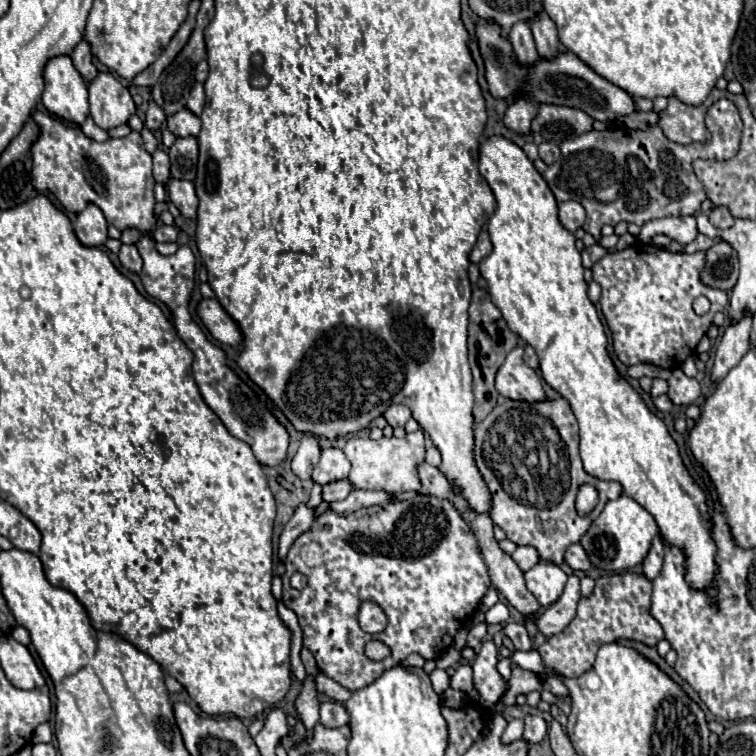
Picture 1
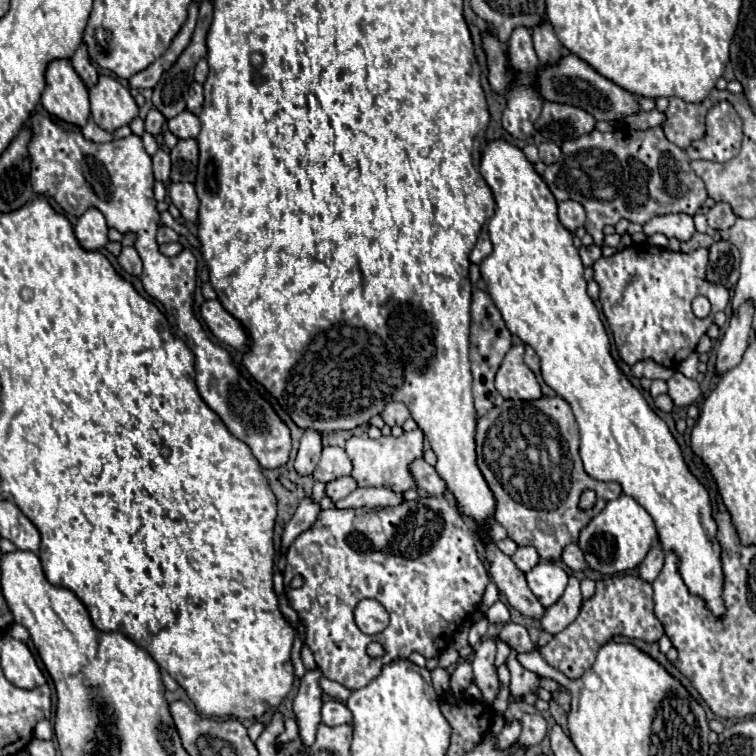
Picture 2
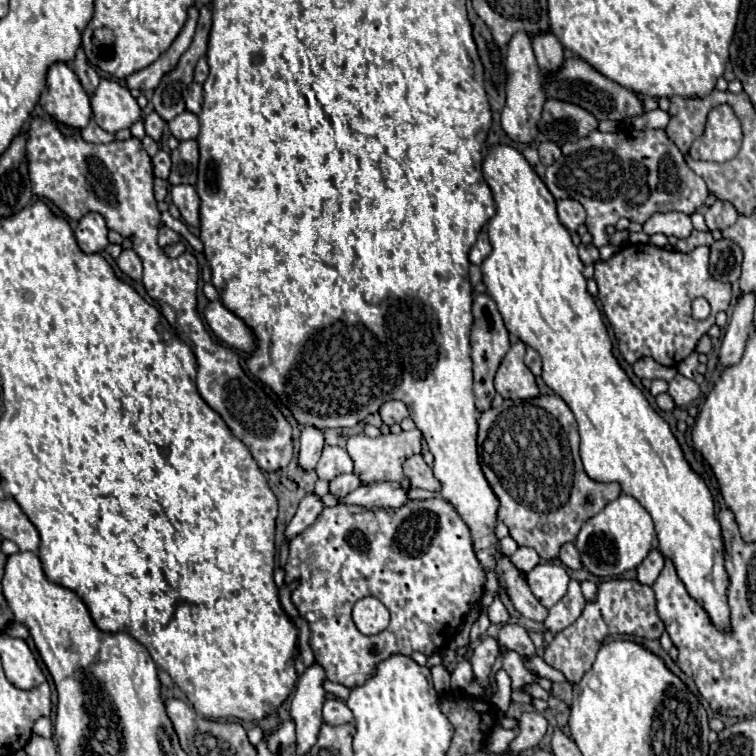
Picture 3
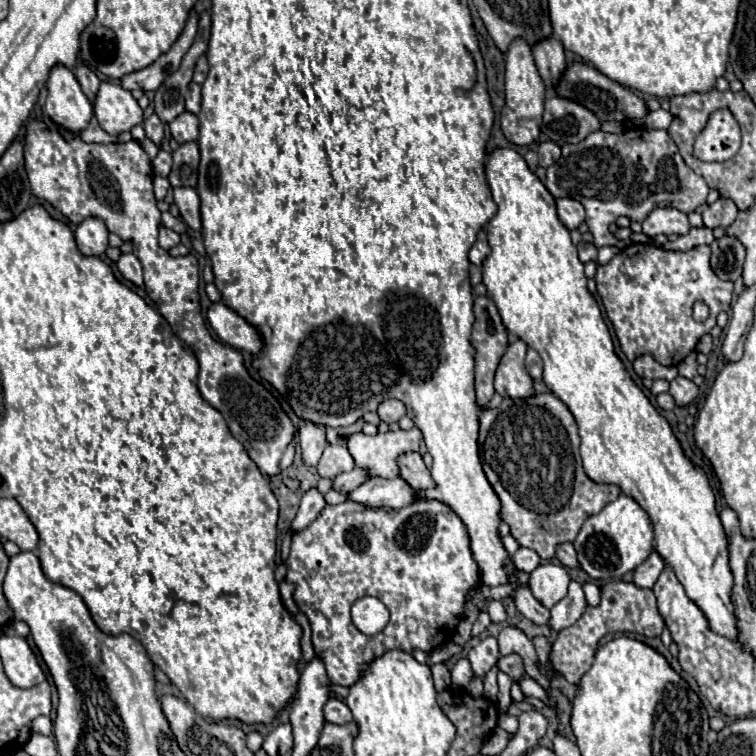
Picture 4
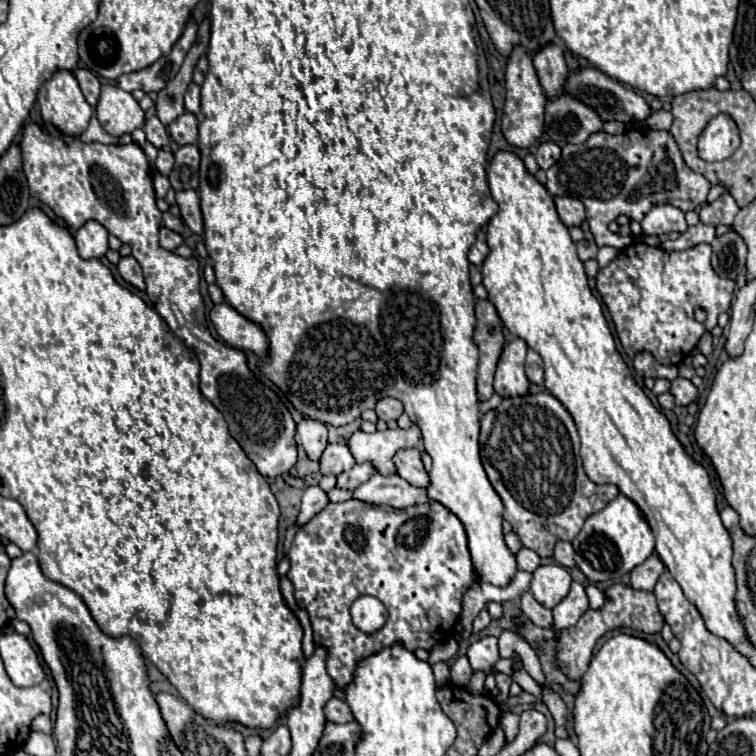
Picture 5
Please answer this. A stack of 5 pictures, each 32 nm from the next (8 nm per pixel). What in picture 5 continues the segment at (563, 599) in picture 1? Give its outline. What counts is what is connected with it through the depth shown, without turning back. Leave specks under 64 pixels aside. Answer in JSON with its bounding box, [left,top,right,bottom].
[552,582,588,630]

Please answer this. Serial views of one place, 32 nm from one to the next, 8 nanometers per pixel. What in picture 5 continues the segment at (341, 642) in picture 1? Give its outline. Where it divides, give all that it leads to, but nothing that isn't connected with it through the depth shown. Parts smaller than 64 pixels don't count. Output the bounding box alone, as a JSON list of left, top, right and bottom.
[288,500,476,688]

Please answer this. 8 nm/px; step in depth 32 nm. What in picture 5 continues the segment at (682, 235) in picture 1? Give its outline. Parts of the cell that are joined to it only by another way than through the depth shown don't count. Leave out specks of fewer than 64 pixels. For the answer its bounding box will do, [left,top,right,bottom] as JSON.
[640,204,688,234]

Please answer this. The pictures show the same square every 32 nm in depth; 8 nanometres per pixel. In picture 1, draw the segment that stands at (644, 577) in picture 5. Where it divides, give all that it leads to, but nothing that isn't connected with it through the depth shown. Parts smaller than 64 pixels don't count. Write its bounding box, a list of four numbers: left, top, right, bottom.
[642,536,664,580]

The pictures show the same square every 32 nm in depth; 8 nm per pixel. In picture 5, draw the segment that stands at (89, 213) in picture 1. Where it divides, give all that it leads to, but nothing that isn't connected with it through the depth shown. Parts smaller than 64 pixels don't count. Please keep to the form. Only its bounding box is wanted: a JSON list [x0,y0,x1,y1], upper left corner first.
[74,220,108,260]

